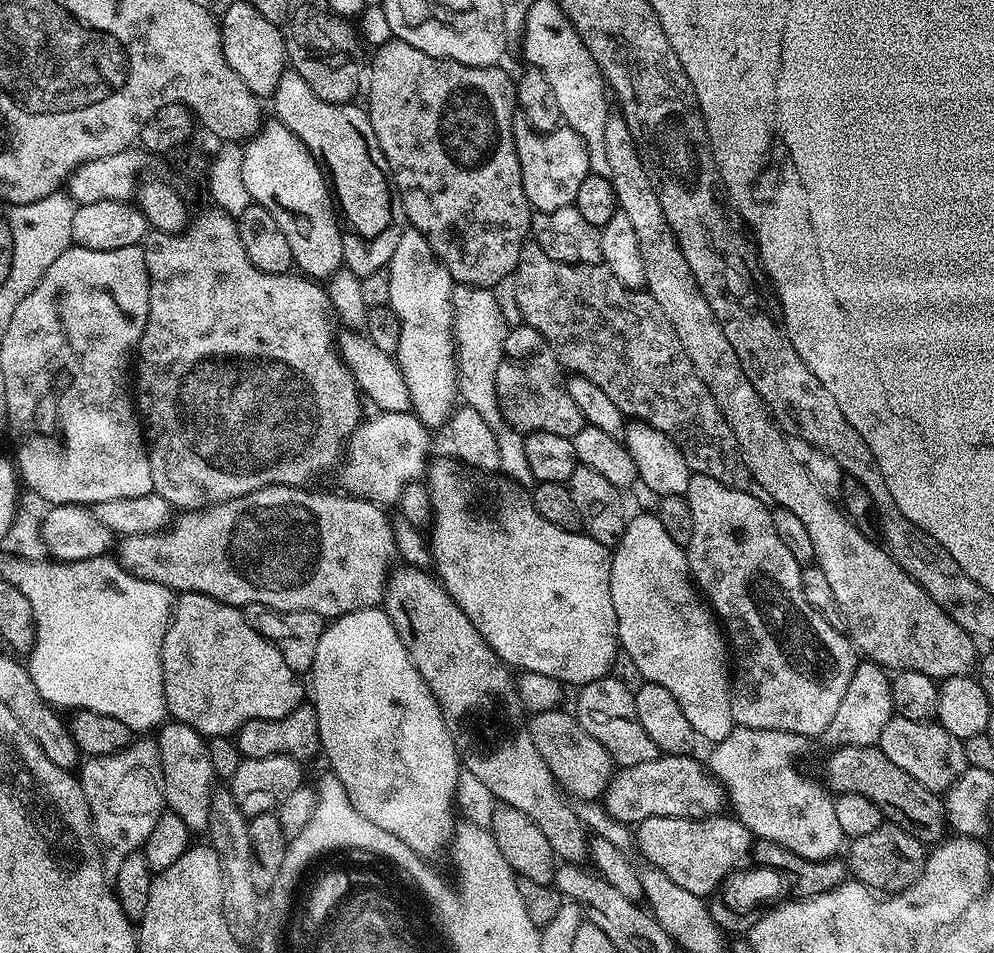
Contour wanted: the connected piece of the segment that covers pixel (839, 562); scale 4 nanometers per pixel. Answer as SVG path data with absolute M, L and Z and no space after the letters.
M887 551L880 556L828 556L814 561L834 590L841 617L848 620L847 635L869 661L885 670L921 672L943 678L962 676L978 660L977 641L900 568Z

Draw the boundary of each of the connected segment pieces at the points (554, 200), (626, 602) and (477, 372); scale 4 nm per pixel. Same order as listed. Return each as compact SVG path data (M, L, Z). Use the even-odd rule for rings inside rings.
M571 130L546 132L535 138L532 148L519 149L522 186L528 203L541 214L573 207L578 188L590 173L590 157L584 140Z
M648 511L642 513L641 516L634 517L633 520L629 519L627 523L625 523L624 531L620 533L620 540L615 544L611 557L610 598L614 602L616 634L623 655L625 652L625 654L632 659L633 666L644 675L643 679L647 681L647 683L662 686L666 690L670 690L670 694L674 694L674 702L678 702L678 706L682 706L682 714L686 714L686 719L689 720L690 726L694 726L696 735L701 741L709 740L709 742L712 743L712 746L718 746L729 734L731 734L734 727L729 702L730 652L727 648L726 638L722 633L722 628L718 623L717 617L714 615L711 607L706 603L705 597L698 591L697 585L692 579L692 574L688 571L688 558L685 549L680 548L678 542L674 542L674 538L670 538L670 534L666 534L666 530L662 530L662 522L655 514Z
M455 283L451 294L453 340L458 353L458 378L468 386L466 404L478 411L486 421L498 412L495 378L504 357L504 340L508 333L505 317L493 295L483 288Z

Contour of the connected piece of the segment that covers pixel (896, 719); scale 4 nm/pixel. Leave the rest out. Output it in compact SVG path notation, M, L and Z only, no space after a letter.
M893 714L886 726L882 726L878 747L894 766L898 766L898 770L906 770L906 774L910 774L910 778L914 778L922 786L934 793L943 794L964 773L968 759L964 753L963 740L950 734L950 730L946 730L939 722L928 723L932 722L907 714Z

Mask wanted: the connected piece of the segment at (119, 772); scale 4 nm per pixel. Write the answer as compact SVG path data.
M140 738L125 752L87 757L79 765L78 779L86 794L92 835L100 849L104 871L115 874L126 854L143 849L146 838L150 838L150 830L154 830L158 818L166 811L159 747L153 741L151 744L148 738Z

